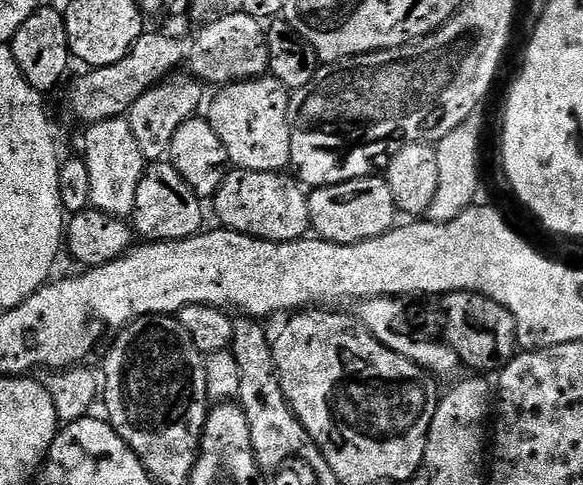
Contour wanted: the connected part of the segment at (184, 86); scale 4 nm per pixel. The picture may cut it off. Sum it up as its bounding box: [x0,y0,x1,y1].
[129,72,204,163]

